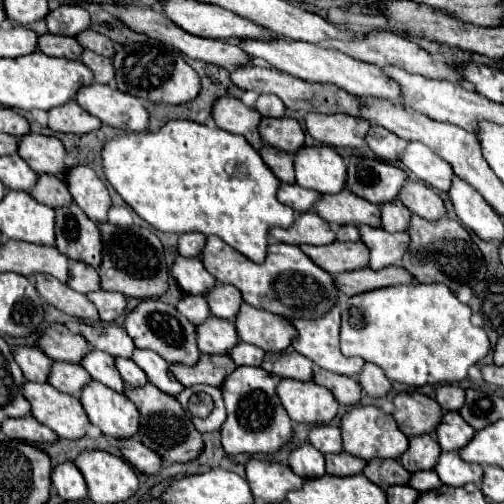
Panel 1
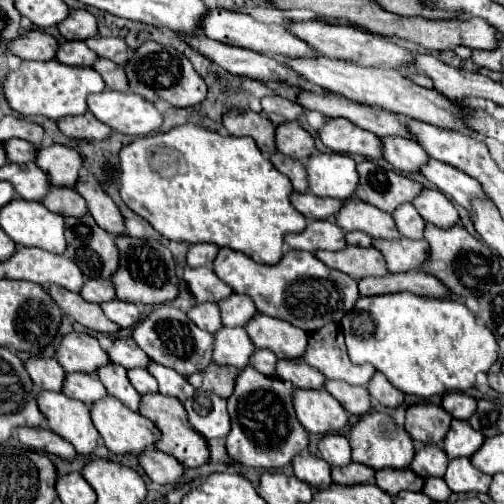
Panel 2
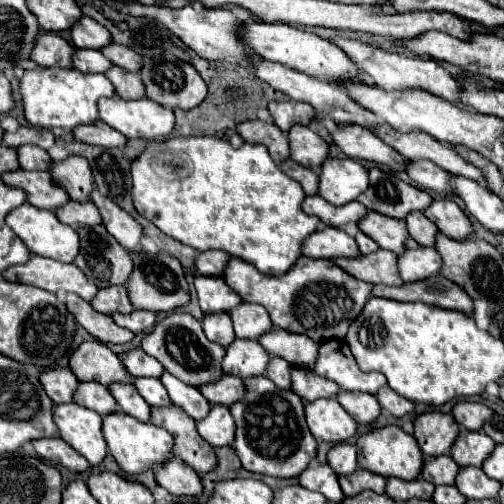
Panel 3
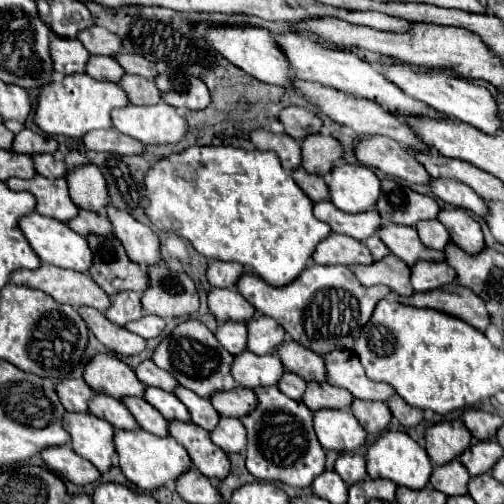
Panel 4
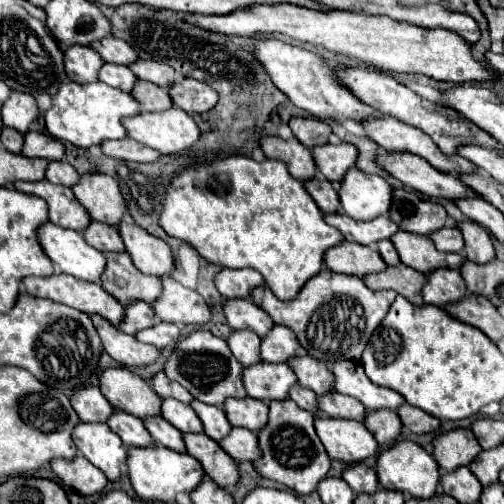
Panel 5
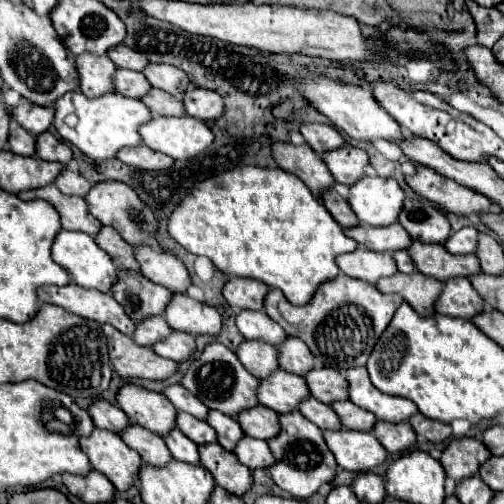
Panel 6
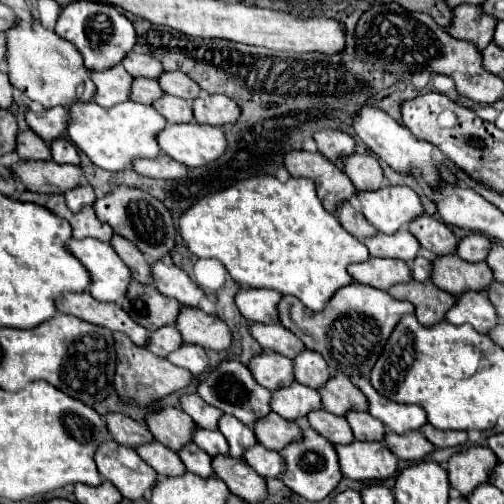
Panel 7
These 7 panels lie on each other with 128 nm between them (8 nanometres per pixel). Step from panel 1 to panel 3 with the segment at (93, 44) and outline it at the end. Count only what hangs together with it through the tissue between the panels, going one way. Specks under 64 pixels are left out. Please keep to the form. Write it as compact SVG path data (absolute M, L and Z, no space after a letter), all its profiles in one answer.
M108 44L102 48L102 54L116 66L128 70L128 72L138 72L142 68L142 58L138 52L134 52L132 48L126 48L122 44Z

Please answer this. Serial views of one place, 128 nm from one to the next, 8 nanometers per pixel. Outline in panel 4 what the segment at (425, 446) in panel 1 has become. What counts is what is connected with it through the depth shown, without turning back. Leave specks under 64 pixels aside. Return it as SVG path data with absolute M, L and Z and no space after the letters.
M452 460L450 464L442 464L442 466L436 466L432 470L432 476L430 476L430 484L444 492L446 496L460 496L460 494L468 494L468 480L470 480L470 474L468 470L460 464L460 460Z

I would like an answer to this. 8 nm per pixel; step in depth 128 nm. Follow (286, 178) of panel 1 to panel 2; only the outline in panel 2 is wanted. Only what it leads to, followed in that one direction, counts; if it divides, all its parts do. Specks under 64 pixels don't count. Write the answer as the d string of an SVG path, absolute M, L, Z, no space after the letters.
M274 152L270 156L270 162L274 164L274 168L278 172L282 172L284 176L290 178L292 182L292 188L296 192L306 192L308 190L308 182L306 182L306 172L304 172L304 166L298 162L298 160L292 160L280 152Z

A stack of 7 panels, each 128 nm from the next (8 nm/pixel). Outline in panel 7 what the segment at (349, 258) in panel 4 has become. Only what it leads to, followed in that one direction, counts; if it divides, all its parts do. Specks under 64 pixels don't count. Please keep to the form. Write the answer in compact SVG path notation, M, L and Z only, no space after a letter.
M370 256L366 262L350 264L348 272L352 274L356 282L378 288L378 290L388 290L394 284L412 280L410 266L404 260L390 260L390 258Z

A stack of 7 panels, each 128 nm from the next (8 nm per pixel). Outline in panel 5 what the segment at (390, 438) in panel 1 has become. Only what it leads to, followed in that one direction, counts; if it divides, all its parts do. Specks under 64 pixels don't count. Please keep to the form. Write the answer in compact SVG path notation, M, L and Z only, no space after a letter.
M398 440L390 448L382 450L378 454L378 460L376 460L376 476L378 476L378 482L380 482L382 488L398 490L398 492L402 492L406 496L410 494L414 498L430 498L430 496L434 496L438 480L440 480L436 460L412 440Z

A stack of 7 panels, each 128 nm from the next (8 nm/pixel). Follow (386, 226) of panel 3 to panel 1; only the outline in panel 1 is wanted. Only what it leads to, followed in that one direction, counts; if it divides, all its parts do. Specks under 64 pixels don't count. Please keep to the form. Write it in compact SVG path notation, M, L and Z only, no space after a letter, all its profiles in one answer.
M344 188L344 192L338 192L336 196L324 196L320 204L316 204L314 212L322 216L330 224L352 224L352 226L380 226L380 208L368 200L358 198L350 190Z

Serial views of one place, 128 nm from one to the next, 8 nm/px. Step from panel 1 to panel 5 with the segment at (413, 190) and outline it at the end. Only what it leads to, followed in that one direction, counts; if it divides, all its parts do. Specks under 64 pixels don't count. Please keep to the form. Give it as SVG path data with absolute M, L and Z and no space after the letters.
M470 220L454 222L454 226L458 226L464 236L464 254L468 260L478 262L478 264L486 264L492 258L496 258L492 240L484 228L480 228L476 222L470 222Z

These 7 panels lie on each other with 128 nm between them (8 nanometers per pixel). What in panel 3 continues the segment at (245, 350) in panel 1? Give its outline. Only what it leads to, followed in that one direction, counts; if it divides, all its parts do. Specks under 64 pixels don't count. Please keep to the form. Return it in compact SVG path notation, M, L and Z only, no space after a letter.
M272 356L264 376L268 376L278 388L290 388L290 364L280 358Z

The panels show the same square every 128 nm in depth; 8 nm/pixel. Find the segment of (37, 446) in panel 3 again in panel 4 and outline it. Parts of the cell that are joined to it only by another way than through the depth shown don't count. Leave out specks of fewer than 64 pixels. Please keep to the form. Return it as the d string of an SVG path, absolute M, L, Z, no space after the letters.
M62 444L56 448L44 448L44 452L40 452L40 456L52 472L66 476L70 482L74 482L78 486L90 484L100 478L100 472L96 470L96 466L90 464L88 460L84 460L82 456L78 456L70 448L70 444Z

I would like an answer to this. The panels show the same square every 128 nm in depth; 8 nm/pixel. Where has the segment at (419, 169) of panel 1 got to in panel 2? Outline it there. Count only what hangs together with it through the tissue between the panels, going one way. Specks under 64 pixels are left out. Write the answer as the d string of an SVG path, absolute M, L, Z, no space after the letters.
M430 158L428 164L424 164L424 168L420 168L420 174L430 184L434 184L440 192L444 192L456 204L460 204L468 210L470 210L472 198L486 198L486 194L480 190L480 184L472 176L460 172L458 168L452 168L450 164L442 164L442 162Z

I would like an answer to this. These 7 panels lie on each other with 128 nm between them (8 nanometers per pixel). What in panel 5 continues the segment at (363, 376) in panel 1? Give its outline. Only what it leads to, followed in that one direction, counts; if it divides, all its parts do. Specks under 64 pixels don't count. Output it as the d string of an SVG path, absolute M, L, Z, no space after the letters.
M406 402L398 408L398 416L400 416L402 424L404 424L410 432L414 432L414 434L432 432L432 430L436 430L436 428L438 428L438 424L440 424L440 422L438 422L438 418L428 416L424 410L414 408L414 406L406 404Z

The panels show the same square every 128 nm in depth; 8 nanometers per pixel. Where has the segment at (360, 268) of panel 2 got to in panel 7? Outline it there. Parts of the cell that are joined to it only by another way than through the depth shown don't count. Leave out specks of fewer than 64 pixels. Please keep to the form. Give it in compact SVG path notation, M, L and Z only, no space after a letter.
M410 280L408 284L396 284L396 286L392 286L392 290L388 290L388 294L392 298L412 302L416 308L414 314L420 320L420 324L424 324L424 326L432 326L432 324L446 320L448 308L452 308L456 304L456 298L452 294L436 288L432 284L432 280L426 280L426 282Z

